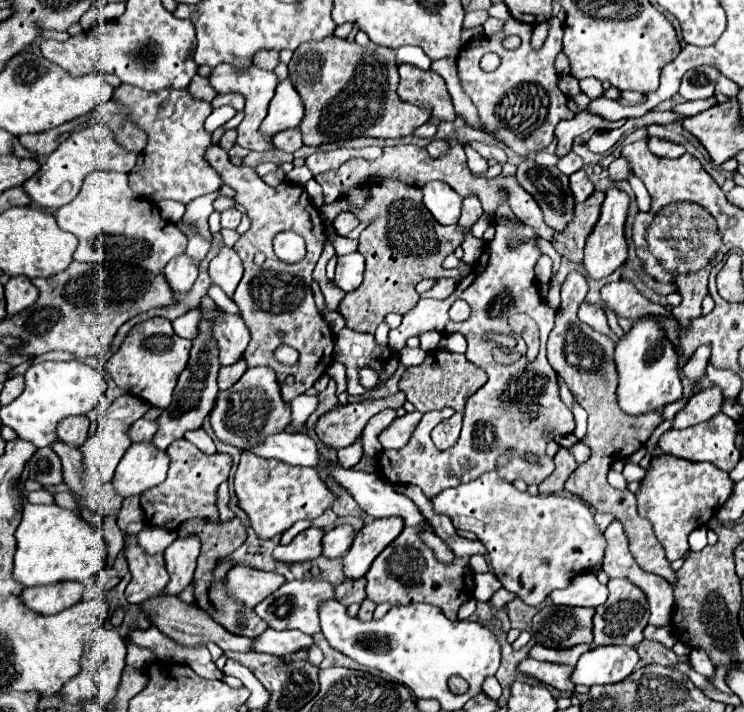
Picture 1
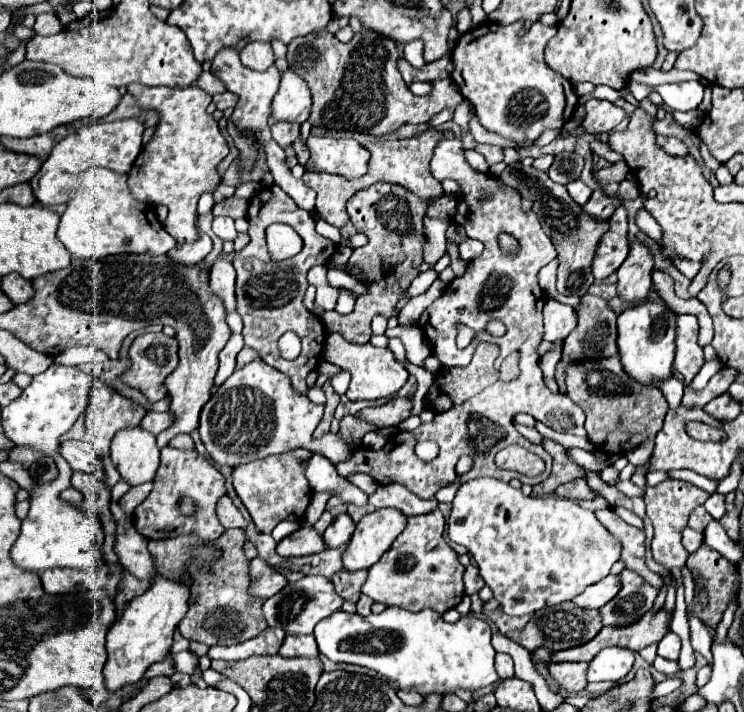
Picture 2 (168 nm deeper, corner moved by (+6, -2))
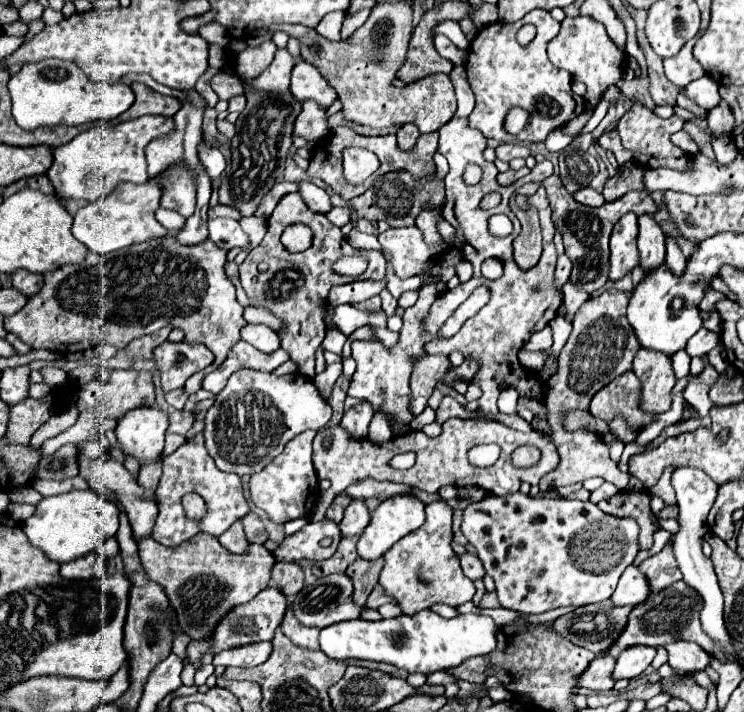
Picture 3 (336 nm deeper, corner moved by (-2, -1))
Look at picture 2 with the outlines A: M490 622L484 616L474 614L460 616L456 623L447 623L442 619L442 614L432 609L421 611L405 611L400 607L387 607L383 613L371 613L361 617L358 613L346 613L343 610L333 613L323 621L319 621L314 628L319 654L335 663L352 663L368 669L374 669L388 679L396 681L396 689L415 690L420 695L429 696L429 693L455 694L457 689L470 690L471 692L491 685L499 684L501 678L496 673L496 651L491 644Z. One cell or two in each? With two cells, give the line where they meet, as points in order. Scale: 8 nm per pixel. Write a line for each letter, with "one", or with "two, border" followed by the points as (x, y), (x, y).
A: one

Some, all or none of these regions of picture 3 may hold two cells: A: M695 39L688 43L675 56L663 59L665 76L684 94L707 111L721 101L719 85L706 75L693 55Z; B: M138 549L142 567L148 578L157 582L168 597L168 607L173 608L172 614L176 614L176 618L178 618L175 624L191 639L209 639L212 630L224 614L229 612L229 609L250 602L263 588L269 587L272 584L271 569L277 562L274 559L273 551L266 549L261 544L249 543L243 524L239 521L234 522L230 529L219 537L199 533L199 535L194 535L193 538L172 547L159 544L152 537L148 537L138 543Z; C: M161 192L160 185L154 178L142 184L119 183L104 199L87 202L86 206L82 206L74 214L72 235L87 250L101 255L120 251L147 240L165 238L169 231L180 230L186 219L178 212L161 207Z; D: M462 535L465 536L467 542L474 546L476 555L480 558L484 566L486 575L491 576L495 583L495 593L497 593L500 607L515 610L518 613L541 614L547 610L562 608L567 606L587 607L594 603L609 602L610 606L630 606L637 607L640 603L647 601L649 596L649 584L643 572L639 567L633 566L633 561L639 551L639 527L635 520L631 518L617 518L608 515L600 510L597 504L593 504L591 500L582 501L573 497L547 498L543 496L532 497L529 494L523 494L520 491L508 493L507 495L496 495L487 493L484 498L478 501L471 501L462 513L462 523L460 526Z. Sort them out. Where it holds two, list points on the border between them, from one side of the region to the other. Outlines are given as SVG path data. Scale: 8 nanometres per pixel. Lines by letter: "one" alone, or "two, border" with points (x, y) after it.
A: two, border (707, 75), (698, 77), (679, 87)
B: two, border (218, 537), (217, 539), (232, 552), (243, 553), (250, 543)
C: two, border (160, 206), (155, 211), (155, 218), (168, 231)
D: two, border (631, 565), (618, 578), (615, 588), (607, 599), (608, 601)

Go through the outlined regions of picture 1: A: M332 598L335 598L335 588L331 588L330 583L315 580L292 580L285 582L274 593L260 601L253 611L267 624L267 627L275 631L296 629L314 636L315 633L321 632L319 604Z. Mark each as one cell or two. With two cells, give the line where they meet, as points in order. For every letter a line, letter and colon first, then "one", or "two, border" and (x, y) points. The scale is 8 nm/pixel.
A: one

